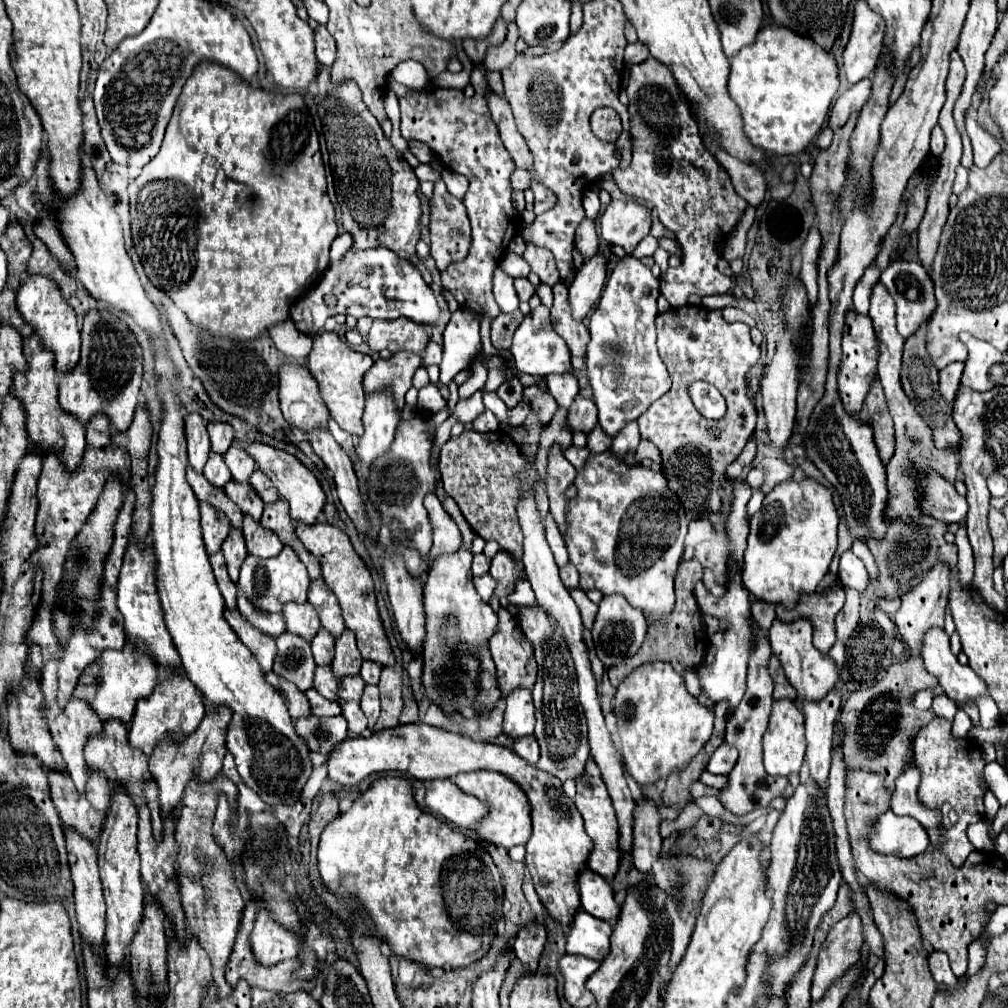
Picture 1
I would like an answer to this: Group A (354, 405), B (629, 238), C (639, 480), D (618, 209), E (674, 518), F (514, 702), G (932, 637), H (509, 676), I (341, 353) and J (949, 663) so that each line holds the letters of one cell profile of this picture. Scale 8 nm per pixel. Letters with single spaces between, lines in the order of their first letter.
A I
B D
C E
F
G J
H

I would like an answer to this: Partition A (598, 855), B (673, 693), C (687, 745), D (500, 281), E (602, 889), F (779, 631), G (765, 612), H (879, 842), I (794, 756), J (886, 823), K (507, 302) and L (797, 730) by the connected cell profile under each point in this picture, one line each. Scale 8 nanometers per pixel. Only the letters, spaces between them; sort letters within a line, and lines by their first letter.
A
B C
D K
E
F
G
H J
I L

